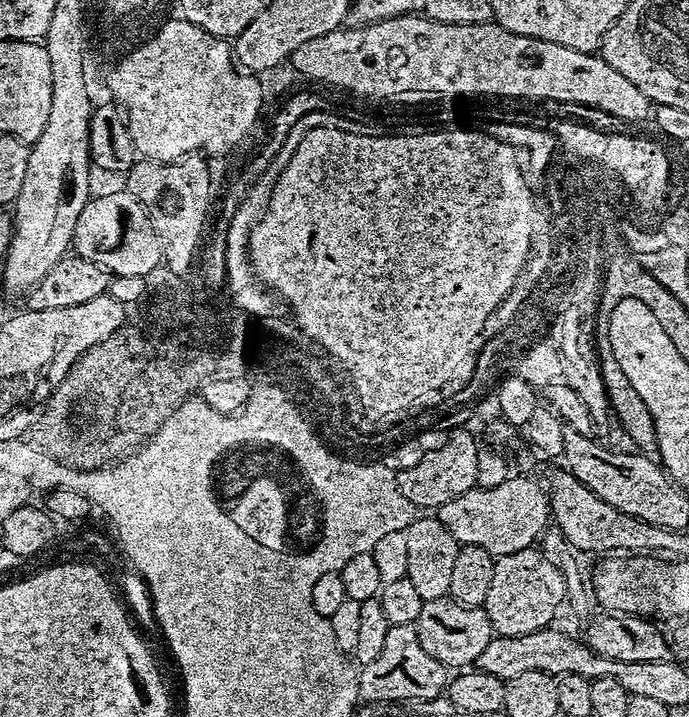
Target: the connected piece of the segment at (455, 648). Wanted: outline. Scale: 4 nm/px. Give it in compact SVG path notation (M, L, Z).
M448 596L426 600L422 606L422 614L418 614L415 626L418 642L422 642L422 650L426 650L426 654L430 654L430 658L438 658L438 662L442 662L444 667L449 670L464 670L475 665L478 654L482 654L482 650L486 650L486 646L490 646L494 635L490 618L483 608L467 608Z

